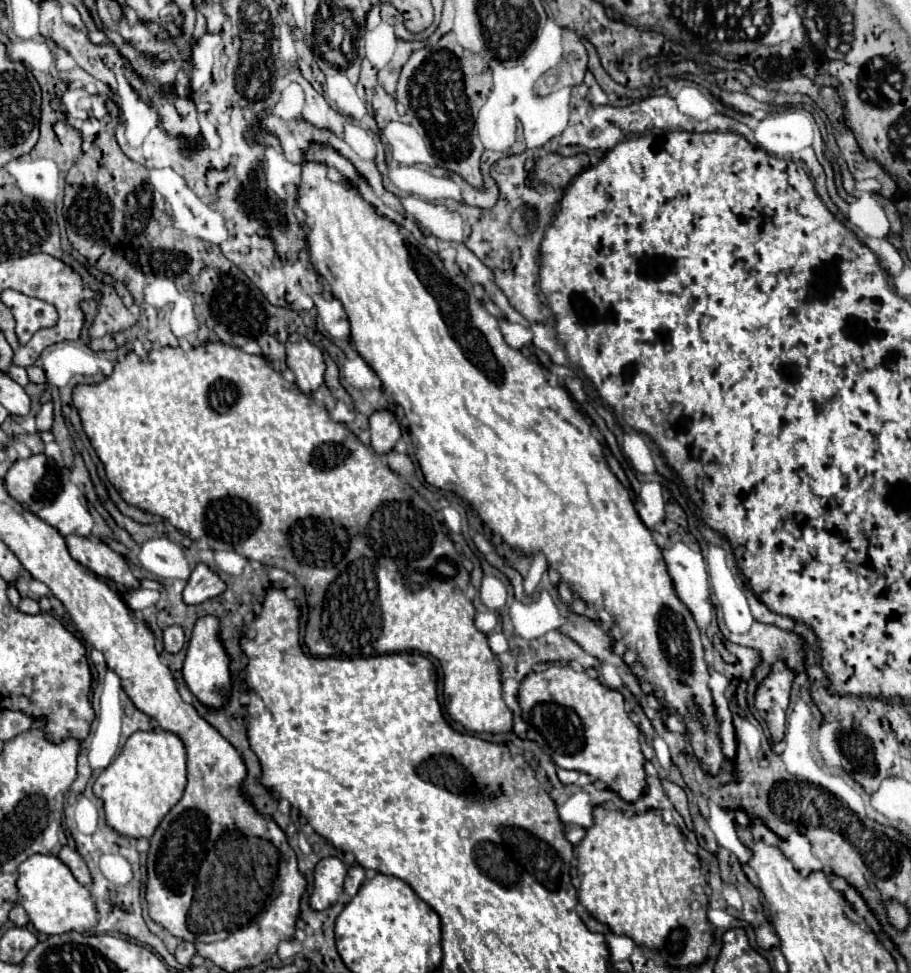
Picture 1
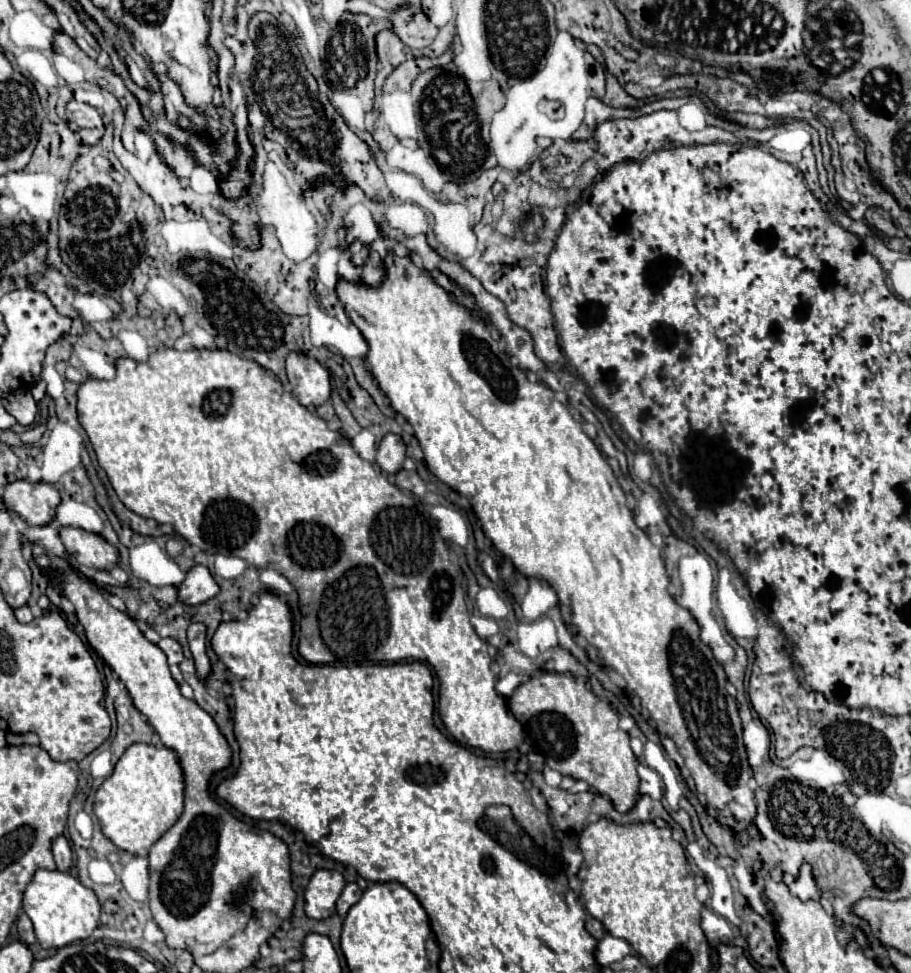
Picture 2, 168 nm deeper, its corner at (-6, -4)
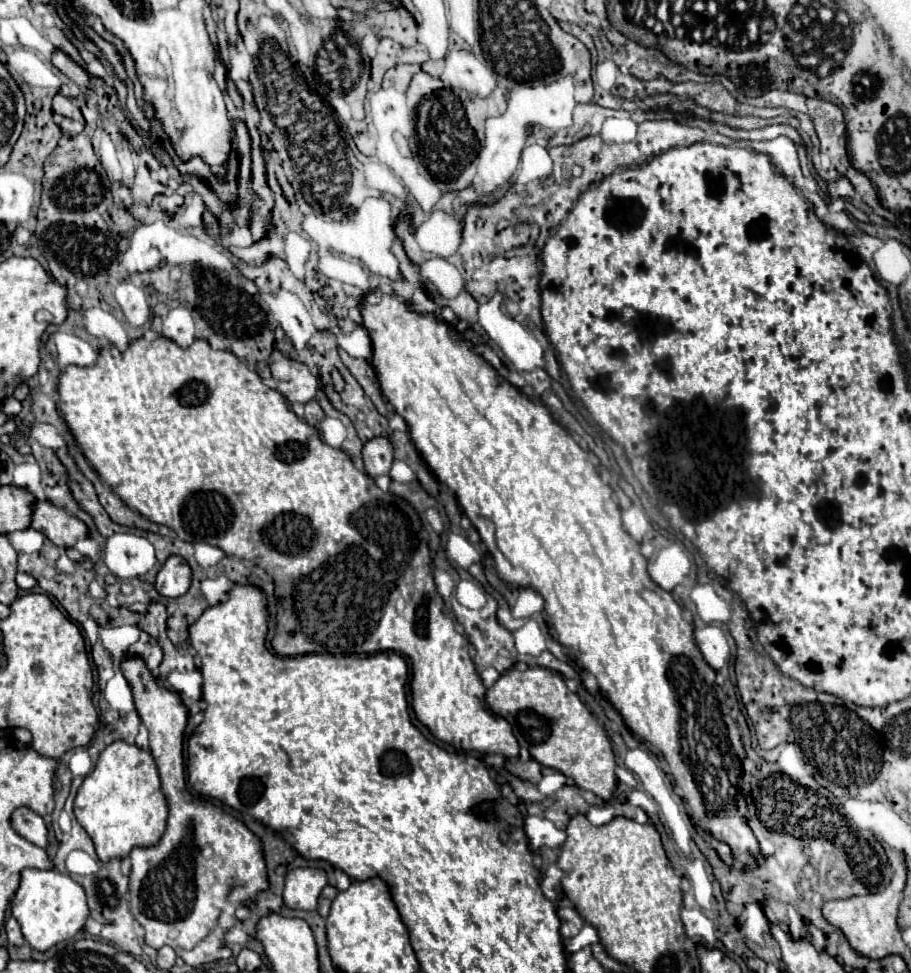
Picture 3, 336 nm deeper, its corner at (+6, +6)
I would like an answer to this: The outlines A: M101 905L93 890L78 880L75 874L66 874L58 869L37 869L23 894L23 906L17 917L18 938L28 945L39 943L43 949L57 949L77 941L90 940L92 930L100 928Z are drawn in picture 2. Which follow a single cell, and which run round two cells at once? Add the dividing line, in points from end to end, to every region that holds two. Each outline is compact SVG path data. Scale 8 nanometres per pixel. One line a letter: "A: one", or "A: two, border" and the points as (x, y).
A: two, border (21, 911), (29, 918), (37, 942)

